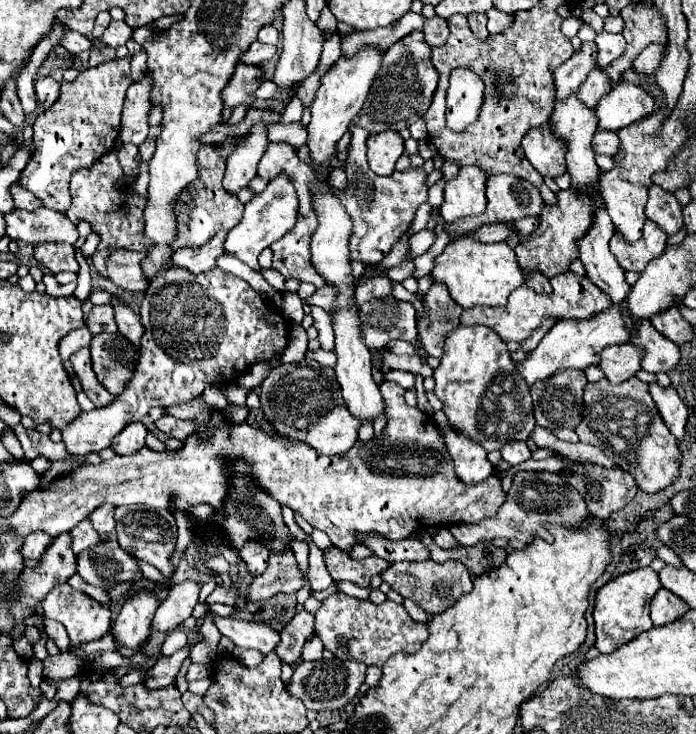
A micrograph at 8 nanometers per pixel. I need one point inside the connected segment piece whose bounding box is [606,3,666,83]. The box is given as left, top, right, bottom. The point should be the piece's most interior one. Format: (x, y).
(643, 23)

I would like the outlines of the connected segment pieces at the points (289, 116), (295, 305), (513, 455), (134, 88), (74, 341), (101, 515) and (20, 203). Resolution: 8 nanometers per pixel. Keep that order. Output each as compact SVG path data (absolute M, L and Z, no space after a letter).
M292 97L292 101L288 103L288 107L286 107L286 111L282 113L282 121L300 121L300 117L302 117L302 111L304 111L304 103L302 103L302 99L298 99L298 97Z
M282 291L282 309L284 309L284 315L286 319L296 325L296 323L302 323L302 317L304 317L304 309L302 309L302 299L292 293L292 291Z
M516 441L516 443L506 443L502 447L502 459L510 465L518 465L522 461L528 461L532 457L526 441Z
M148 77L130 85L128 95L126 95L126 103L122 109L122 131L120 131L122 143L142 145L146 141L146 137L148 137L148 111L150 111L148 89L150 87L152 87L152 83L148 83Z
M86 327L68 333L68 335L60 341L60 345L58 345L58 347L60 347L60 357L62 357L62 361L68 361L68 357L70 357L72 351L76 351L76 349L80 349L80 347L88 347L88 345L90 345L90 339L92 339L92 333L90 333Z
M104 505L104 507L96 509L88 519L100 535L110 535L114 531L114 507Z
M16 183L10 187L10 193L12 193L12 197L14 197L14 205L16 205L16 209L36 211L38 207L42 207L42 203L40 203L32 193L28 193L28 191L20 189Z

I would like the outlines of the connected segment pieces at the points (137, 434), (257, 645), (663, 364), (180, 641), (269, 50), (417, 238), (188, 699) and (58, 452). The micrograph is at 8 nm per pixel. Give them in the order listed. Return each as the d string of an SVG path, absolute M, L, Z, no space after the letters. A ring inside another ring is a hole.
M130 423L112 439L112 449L120 455L132 455L132 451L138 451L144 447L144 437L146 437L146 427L142 423Z
M210 613L214 619L214 625L222 635L234 641L236 647L240 649L258 649L262 653L274 651L276 643L280 641L280 633L274 631L266 623L256 623L256 621L242 621L234 617L222 617L216 613Z
M648 319L636 323L636 335L630 337L630 343L642 349L642 369L650 373L664 371L668 373L678 365L680 351L678 345L660 335Z
M172 631L168 633L164 645L162 645L162 655L172 655L174 651L180 651L186 645L186 633L184 631Z
M256 41L256 43L244 53L244 59L240 59L240 61L244 61L244 63L264 63L264 61L272 59L274 53L276 53L276 47L274 47L274 45L268 47L268 45L262 45L260 41Z
M424 229L424 231L420 231L420 233L414 233L414 235L410 237L412 259L414 259L416 255L422 255L424 251L428 251L428 249L430 249L430 245L432 245L432 241L434 241L434 231Z
M186 691L186 693L182 695L182 703L184 703L184 707L186 707L190 713L198 713L198 707L204 705L204 695L196 695L196 693Z
M22 425L14 427L14 433L20 439L24 451L28 453L28 461L32 461L38 455L44 455L50 461L62 461L62 459L68 457L68 449L66 447L56 447L56 443L48 435L40 435L38 431L26 429Z

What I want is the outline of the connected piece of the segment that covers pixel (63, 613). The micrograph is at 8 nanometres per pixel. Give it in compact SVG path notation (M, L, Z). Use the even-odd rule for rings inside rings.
M68 583L54 587L42 603L46 617L66 625L70 643L82 645L100 639L110 629L110 609L86 593L78 593Z

